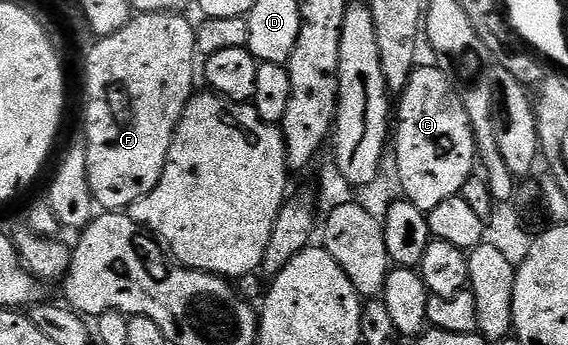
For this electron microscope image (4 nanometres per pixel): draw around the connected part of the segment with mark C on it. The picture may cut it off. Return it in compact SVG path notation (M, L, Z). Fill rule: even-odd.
M433 63L415 68L397 101L398 122L392 125L392 149L394 145L398 185L402 188L401 196L427 214L432 207L444 203L444 199L459 196L475 172L474 132L468 111L454 93L454 86Z

